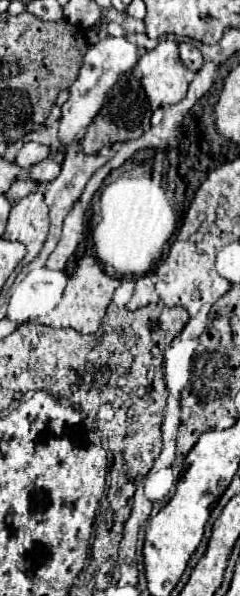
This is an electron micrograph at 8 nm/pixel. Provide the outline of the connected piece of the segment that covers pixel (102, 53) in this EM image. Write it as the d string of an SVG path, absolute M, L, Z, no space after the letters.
M103 37L97 45L87 49L79 77L73 83L73 87L69 89L71 97L61 107L61 111L63 111L61 127L59 127L61 143L69 143L69 141L81 139L85 135L85 129L93 121L93 117L99 113L107 91L117 83L119 75L133 69L135 63L137 63L137 47L125 37Z

